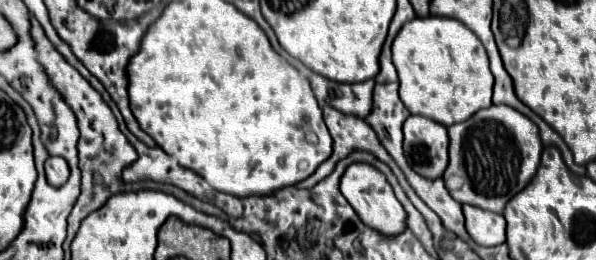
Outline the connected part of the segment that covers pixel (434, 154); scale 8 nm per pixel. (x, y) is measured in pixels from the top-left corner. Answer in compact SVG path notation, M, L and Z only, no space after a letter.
M408 116L404 122L404 152L418 174L440 178L448 166L446 128L426 116Z

